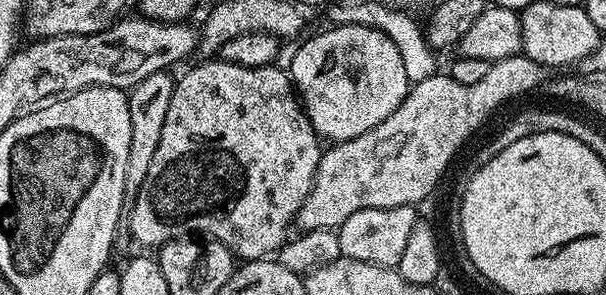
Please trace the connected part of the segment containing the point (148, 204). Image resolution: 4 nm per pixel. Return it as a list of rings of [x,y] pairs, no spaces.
[[[223,60],[200,61],[204,62],[190,67],[184,75],[176,78],[176,87],[170,96],[170,108],[166,111],[166,124],[162,124],[162,140],[158,140],[158,148],[154,151],[154,160],[151,161],[150,168],[146,172],[146,180],[142,180],[142,188],[138,188],[135,198],[131,199],[130,209],[126,214],[126,228],[128,224],[134,241],[141,242],[144,246],[153,246],[153,248],[164,246],[172,238],[203,236],[213,242],[222,243],[240,260],[275,255],[288,241],[290,237],[288,229],[293,229],[296,213],[302,208],[310,192],[322,153],[322,139],[310,124],[305,107],[294,89],[294,83],[287,69],[279,70],[279,65],[276,64],[250,68],[242,64],[230,64]]]

